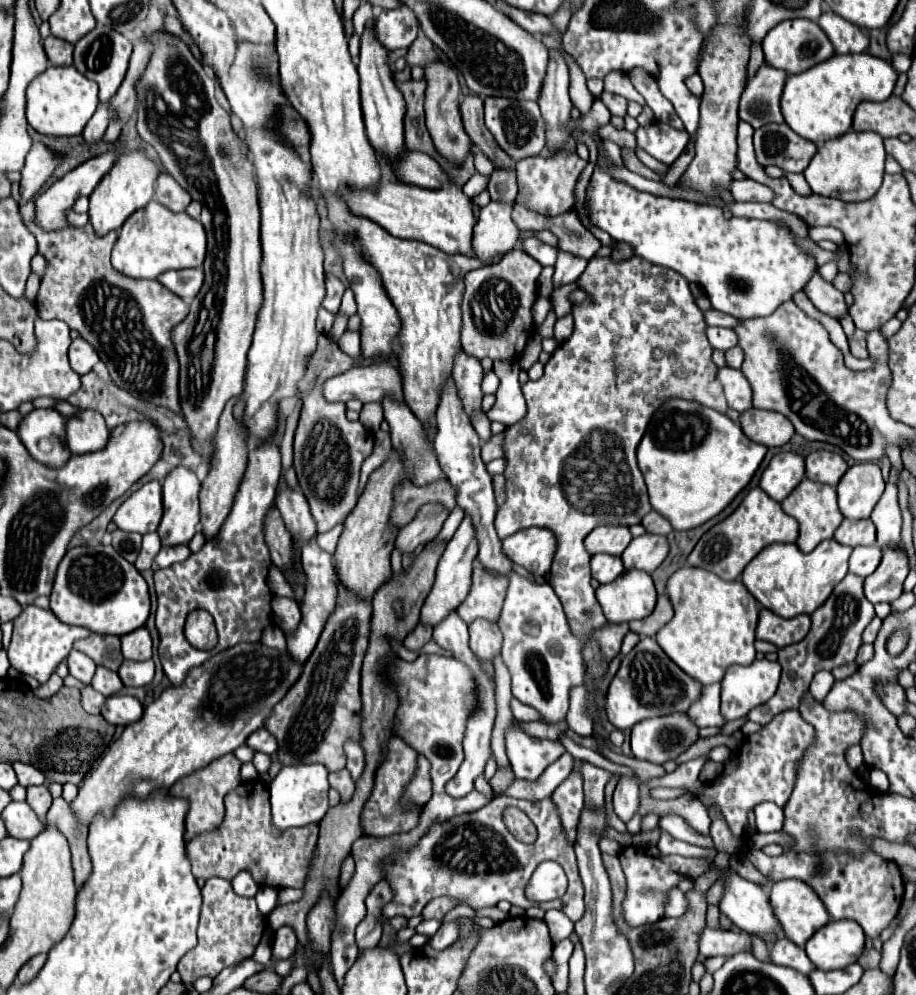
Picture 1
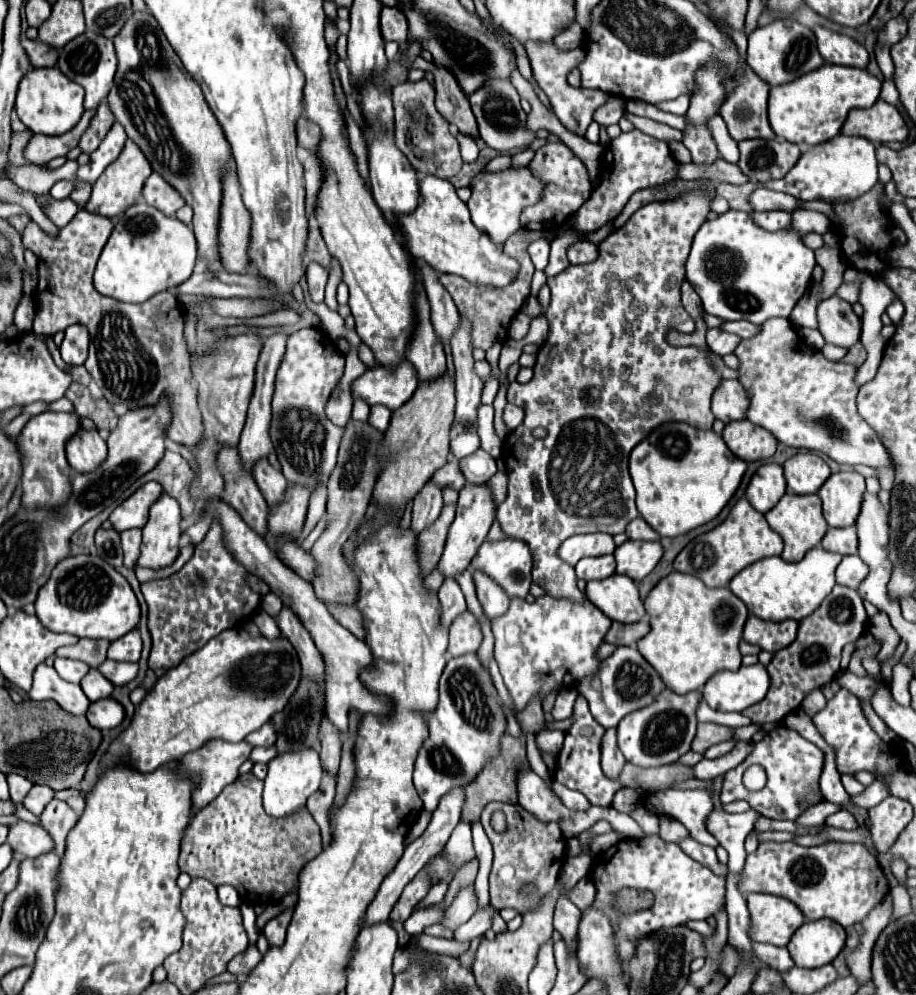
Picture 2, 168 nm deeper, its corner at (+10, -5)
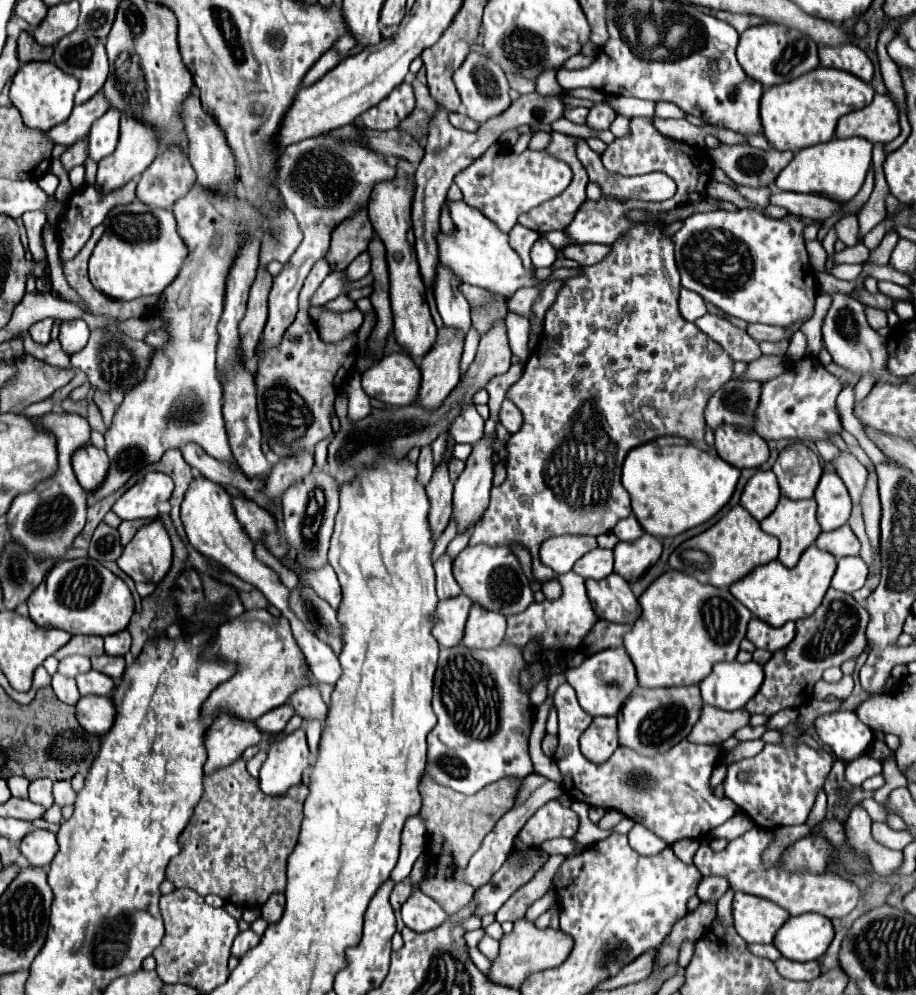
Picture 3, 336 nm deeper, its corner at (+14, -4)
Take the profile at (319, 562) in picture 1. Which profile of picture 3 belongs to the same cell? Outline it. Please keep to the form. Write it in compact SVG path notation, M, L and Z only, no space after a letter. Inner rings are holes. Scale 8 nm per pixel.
M324 440L318 443L318 445L315 447L314 450L314 460L315 460L315 466L319 469L322 469L324 466L324 461L327 458L328 453L328 445L330 443L330 440Z

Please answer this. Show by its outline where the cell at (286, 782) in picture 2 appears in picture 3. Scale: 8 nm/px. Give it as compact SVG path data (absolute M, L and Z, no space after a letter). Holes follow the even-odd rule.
M302 729L280 741L272 741L268 747L268 759L260 769L262 793L274 797L284 795L292 785L300 783L306 767L310 767L310 751Z

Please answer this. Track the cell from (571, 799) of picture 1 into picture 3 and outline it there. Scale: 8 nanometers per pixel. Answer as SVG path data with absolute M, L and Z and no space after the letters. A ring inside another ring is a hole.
M564 683L558 687L556 695L554 695L554 703L558 709L558 723L560 723L560 731L558 731L558 749L554 753L554 761L562 773L562 787L564 793L568 793L574 801L584 801L590 807L602 807L602 809L618 809L622 813L626 813L632 821L642 823L644 827L648 827L654 835L658 835L664 843L672 845L680 839L700 839L706 837L712 829L716 829L718 825L726 823L730 819L730 799L718 799L710 789L708 789L708 781L712 775L712 769L718 765L720 761L720 747L716 745L694 745L688 743L686 739L680 741L676 747L672 747L668 753L656 755L656 757L642 757L638 753L634 753L632 749L626 747L618 747L616 753L610 757L610 761L596 765L592 761L588 761L582 753L580 753L580 735L588 729L593 718L582 711L582 707L578 705L576 699L576 691Z

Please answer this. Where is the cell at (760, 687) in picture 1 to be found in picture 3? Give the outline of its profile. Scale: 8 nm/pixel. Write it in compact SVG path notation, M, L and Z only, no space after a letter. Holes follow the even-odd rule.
M756 661L716 663L712 673L700 683L706 705L736 711L752 699L764 681L764 671Z

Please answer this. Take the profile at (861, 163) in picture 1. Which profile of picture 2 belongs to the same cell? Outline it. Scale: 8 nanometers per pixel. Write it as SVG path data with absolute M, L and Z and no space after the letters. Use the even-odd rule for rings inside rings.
M838 134L836 138L816 144L808 148L796 166L782 178L766 182L768 188L778 192L788 192L800 200L826 200L826 202L846 202L854 200L878 182L878 160L876 160L876 148L870 140L860 136L844 136Z

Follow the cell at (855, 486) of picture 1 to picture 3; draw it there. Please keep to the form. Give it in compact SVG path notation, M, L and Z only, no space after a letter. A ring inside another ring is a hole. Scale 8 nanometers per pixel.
M826 471L822 475L814 499L818 503L818 523L822 531L838 529L848 521L852 509L850 495L836 471Z

